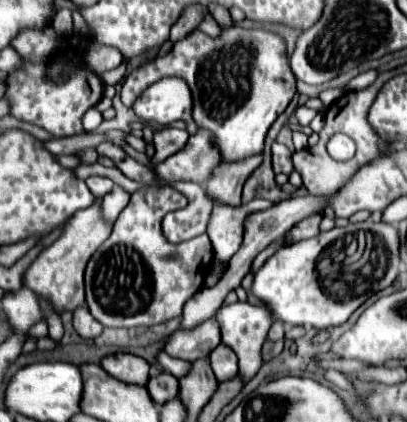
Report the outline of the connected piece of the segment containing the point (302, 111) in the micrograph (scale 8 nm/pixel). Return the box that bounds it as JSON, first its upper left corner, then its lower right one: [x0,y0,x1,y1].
[294,106,317,126]

